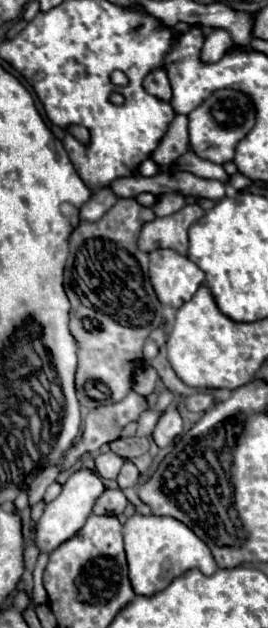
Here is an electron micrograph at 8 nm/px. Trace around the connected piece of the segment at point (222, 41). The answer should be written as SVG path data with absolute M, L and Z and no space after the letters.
M213 29L205 37L205 45L203 45L203 51L201 51L201 59L205 63L215 63L215 61L219 61L227 53L227 49L231 49L231 45L233 45L231 35L225 29Z

